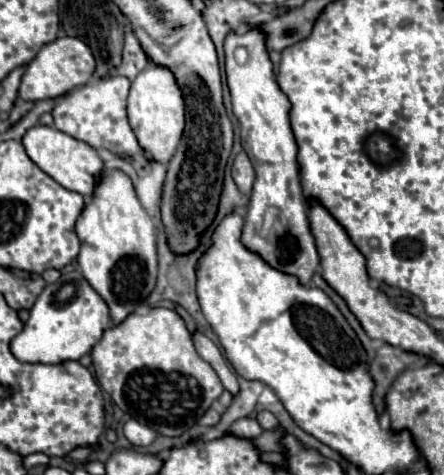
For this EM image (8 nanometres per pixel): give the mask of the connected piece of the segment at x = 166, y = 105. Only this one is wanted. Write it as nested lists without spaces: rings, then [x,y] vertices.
[[[149,63],[135,77],[127,97],[127,117],[145,153],[149,153],[153,161],[167,163],[175,153],[185,127],[185,101],[179,91],[179,85],[175,83],[175,75],[171,75],[167,67]]]

